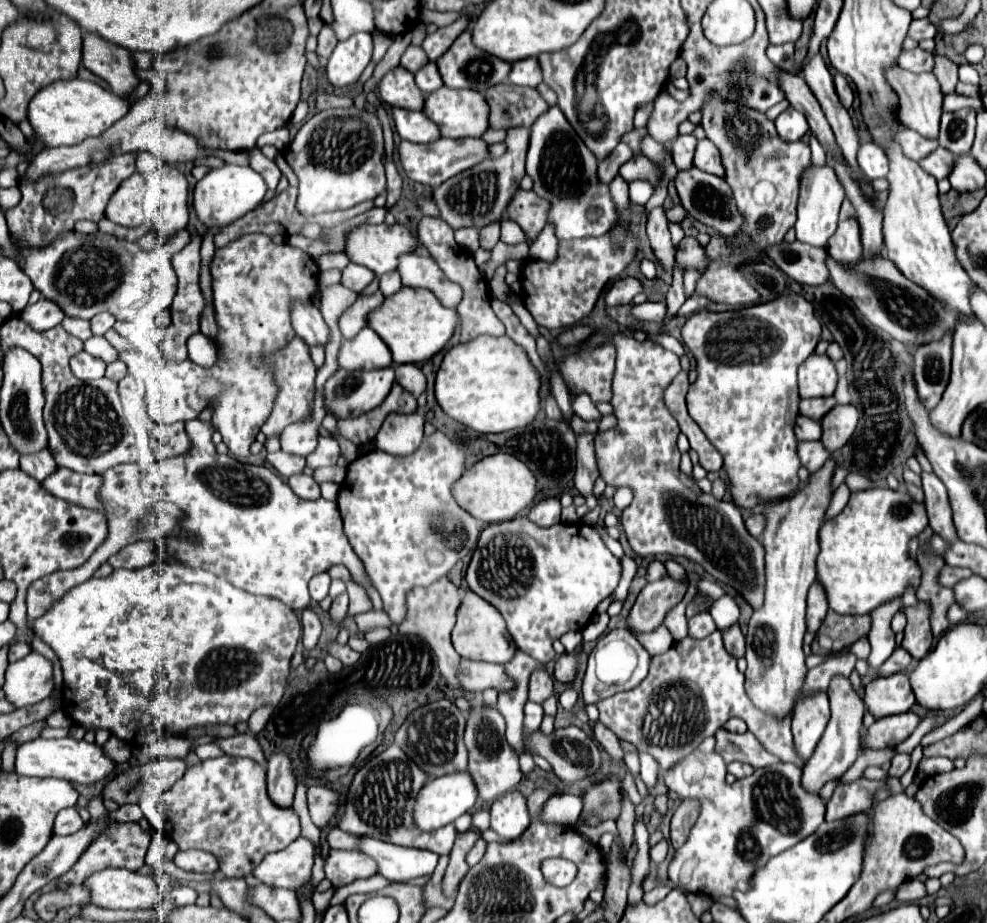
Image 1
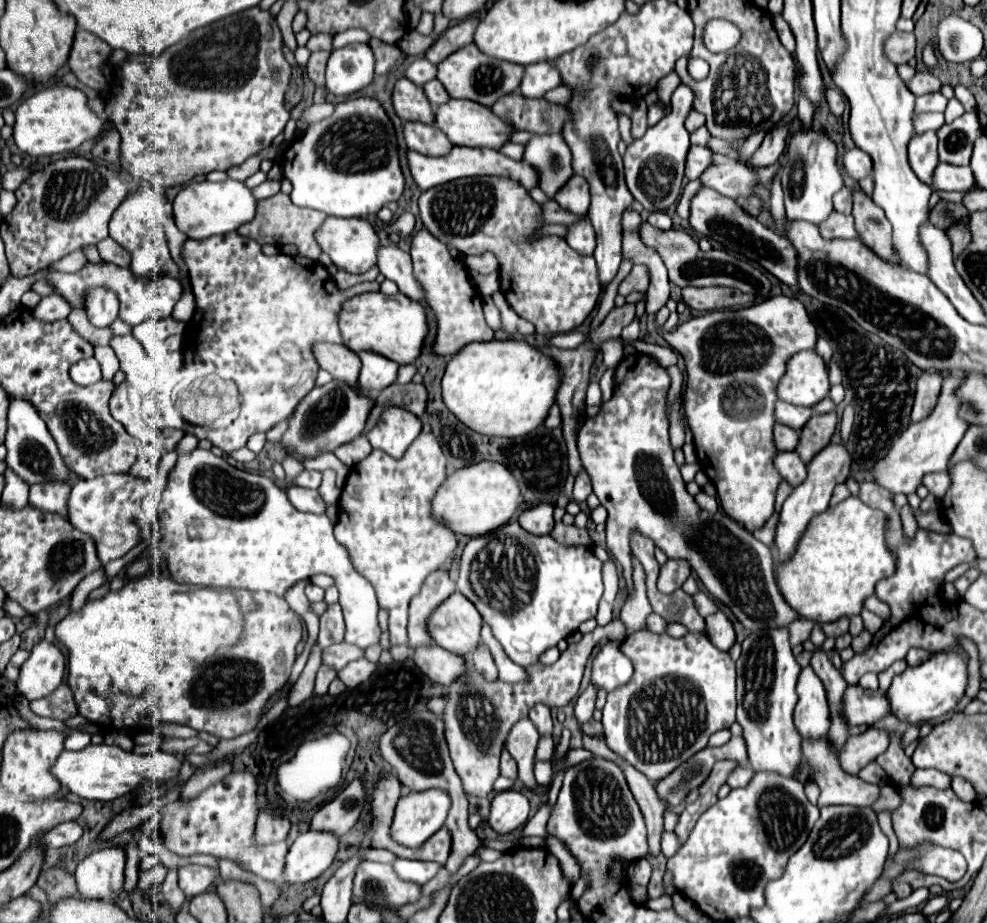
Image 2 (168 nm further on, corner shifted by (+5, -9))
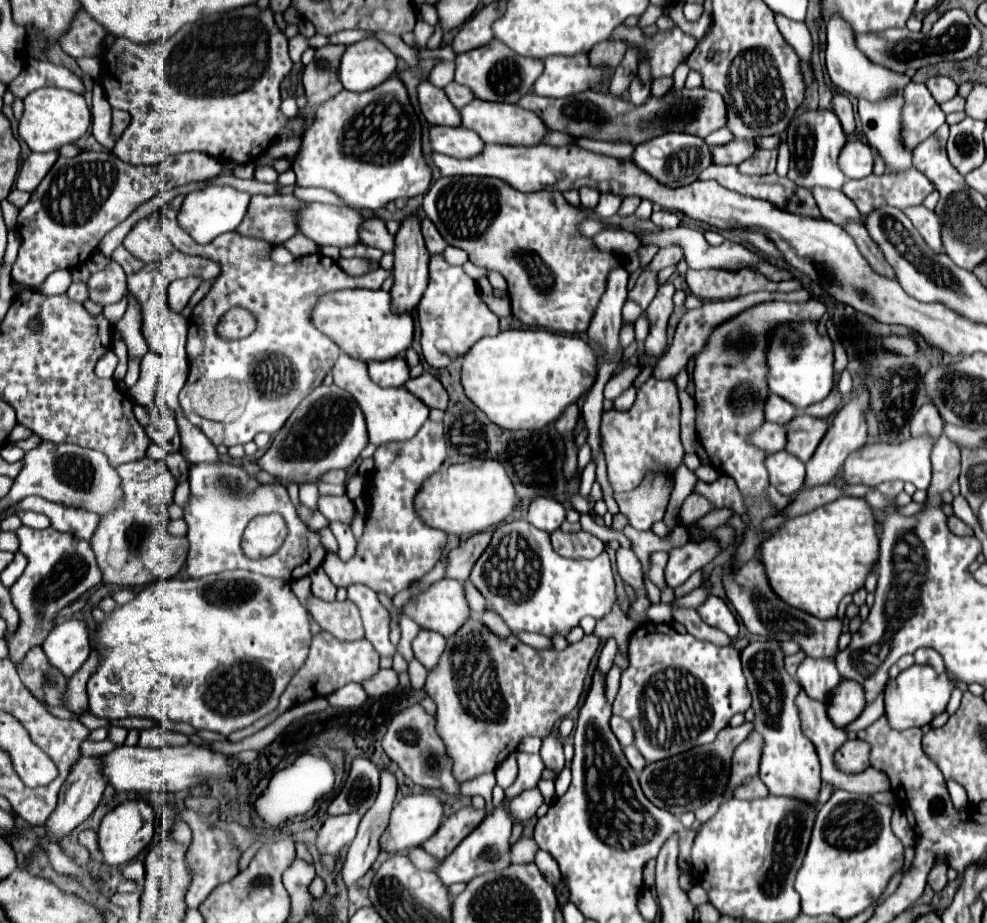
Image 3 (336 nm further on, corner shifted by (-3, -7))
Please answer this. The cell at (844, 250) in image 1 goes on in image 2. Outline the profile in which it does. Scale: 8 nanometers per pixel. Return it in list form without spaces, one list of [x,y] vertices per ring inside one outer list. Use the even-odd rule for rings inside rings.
[[[832,211],[832,215],[828,217],[828,223],[824,223],[824,227],[820,227],[820,235],[824,239],[858,239],[858,231],[854,227],[854,217]]]

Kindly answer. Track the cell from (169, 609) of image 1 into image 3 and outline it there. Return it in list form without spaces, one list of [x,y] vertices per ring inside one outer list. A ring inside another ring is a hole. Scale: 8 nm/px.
[[[236,569],[236,571],[224,571],[218,575],[208,575],[208,577],[200,577],[200,579],[166,579],[166,581],[148,585],[134,597],[134,601],[126,603],[124,607],[116,607],[112,611],[112,615],[106,617],[104,625],[96,633],[96,639],[102,645],[102,649],[108,649],[108,651],[100,651],[102,661],[100,661],[96,673],[88,681],[88,705],[96,717],[106,717],[106,719],[152,717],[158,721],[172,719],[172,721],[190,723],[194,729],[210,729],[210,731],[216,731],[216,733],[228,737],[232,731],[244,729],[276,709],[278,699],[284,693],[286,685],[290,683],[294,673],[304,665],[304,661],[308,657],[312,633],[310,633],[308,611],[298,601],[298,597],[290,589],[288,581],[276,579],[276,577],[266,577],[266,575],[244,571],[244,569]]]

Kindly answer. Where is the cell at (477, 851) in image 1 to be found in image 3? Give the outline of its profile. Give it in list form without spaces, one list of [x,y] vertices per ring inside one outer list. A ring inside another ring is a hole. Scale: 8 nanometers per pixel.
[[[518,839],[514,845],[512,845],[512,863],[534,863],[534,857],[538,853],[538,845],[534,839]]]

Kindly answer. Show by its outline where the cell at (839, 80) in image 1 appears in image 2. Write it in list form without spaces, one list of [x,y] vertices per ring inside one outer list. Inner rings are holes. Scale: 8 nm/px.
[[[828,89],[828,91],[826,91],[826,103],[828,103],[830,111],[832,111],[836,117],[842,115],[842,111],[844,111],[844,97],[842,97],[842,93],[840,93],[838,89]]]

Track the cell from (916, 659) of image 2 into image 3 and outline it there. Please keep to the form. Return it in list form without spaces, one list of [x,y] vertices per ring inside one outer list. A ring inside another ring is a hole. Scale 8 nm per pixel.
[[[918,649],[914,653],[914,659],[916,659],[918,665],[930,665],[936,673],[944,673],[946,671],[942,657],[936,651],[932,651],[932,649]]]

